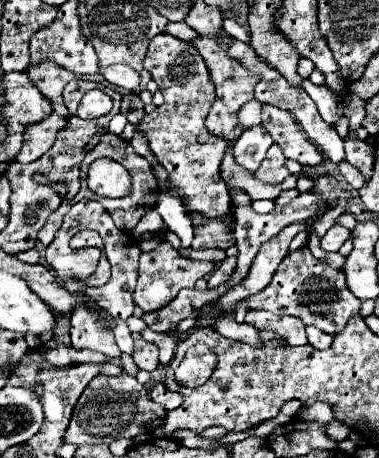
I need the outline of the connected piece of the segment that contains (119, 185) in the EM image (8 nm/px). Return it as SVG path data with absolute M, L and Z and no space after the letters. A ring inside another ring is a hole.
M101 158L89 166L87 184L99 196L121 198L127 196L131 190L131 176L119 162Z

